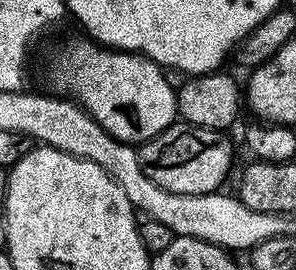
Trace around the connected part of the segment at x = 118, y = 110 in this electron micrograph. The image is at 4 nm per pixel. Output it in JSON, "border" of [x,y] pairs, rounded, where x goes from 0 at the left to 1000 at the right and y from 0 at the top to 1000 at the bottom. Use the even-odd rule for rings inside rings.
{"border":[[[311,148],[233,152],[179,211],[166,241],[166,300],[189,341],[230,352],[260,385],[287,400],[372,500],[432,537],[473,541],[537,500],[571,463],[601,444],[598,348],[588,304],[571,304],[561,259],[507,211],[480,211],[473,196],[429,196],[405,181],[358,181]]]}

